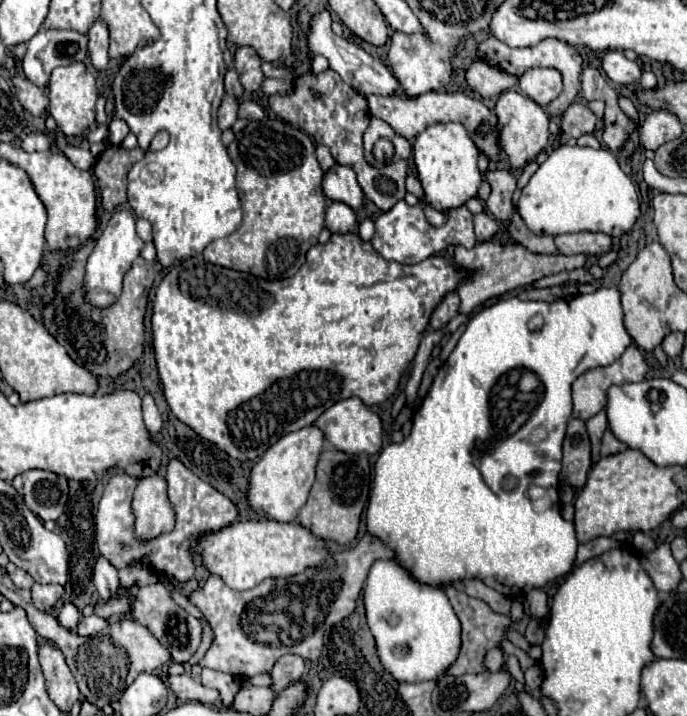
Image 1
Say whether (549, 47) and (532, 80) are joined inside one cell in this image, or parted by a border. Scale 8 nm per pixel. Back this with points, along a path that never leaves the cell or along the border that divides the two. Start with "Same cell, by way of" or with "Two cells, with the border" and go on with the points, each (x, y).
Two cells, with the border (518, 77), (523, 76), (532, 68), (556, 68), (556, 70), (562, 73), (562, 93), (546, 109)

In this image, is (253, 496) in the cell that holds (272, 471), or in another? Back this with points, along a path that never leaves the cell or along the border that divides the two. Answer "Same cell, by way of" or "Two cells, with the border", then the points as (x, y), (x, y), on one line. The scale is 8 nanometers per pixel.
Same cell, by way of (256, 490)

